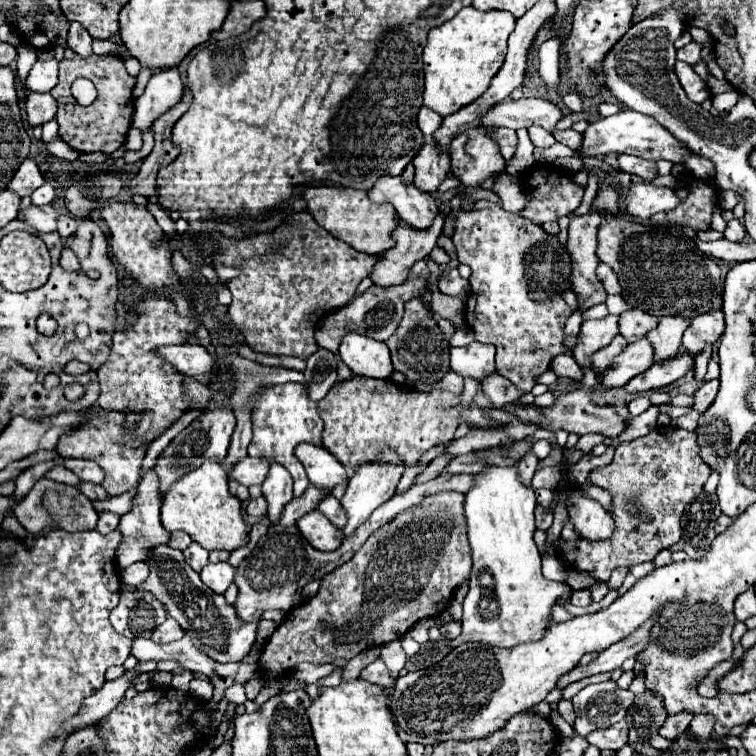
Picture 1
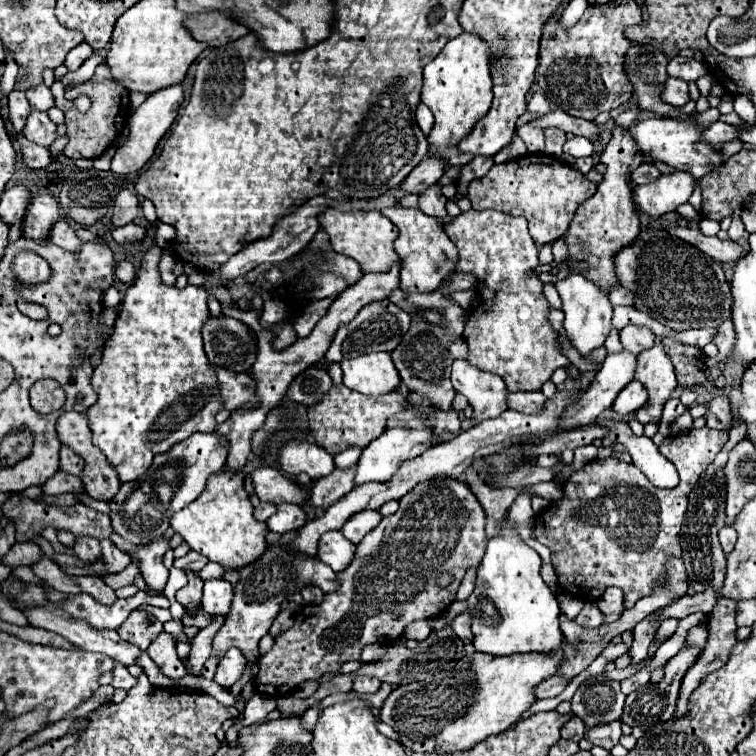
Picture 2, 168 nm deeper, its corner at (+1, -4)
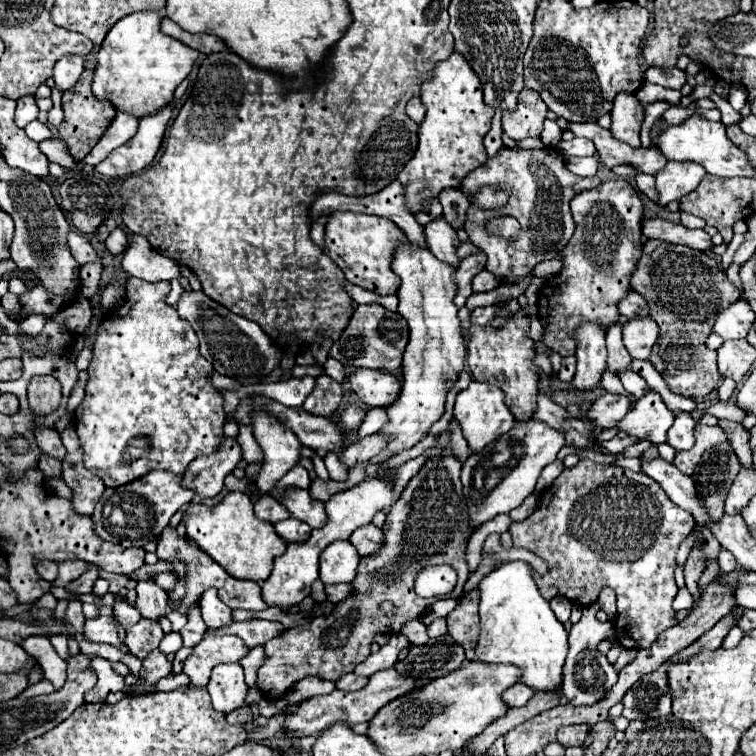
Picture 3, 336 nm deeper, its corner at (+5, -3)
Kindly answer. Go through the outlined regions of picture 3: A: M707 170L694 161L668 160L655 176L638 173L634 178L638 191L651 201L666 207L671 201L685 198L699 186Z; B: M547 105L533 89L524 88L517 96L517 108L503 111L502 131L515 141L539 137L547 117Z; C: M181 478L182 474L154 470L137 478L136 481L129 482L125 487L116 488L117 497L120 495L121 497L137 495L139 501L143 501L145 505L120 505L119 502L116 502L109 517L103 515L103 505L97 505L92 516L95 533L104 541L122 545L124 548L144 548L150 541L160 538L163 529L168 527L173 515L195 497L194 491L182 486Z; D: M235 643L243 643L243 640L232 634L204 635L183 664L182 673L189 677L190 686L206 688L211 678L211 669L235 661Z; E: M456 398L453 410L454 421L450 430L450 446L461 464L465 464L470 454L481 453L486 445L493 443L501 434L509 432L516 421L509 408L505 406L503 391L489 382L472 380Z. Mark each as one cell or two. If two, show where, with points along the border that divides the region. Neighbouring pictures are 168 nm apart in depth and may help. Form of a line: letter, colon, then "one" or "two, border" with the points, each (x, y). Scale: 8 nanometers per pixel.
A: two, border (654, 176), (656, 190), (658, 203)
B: one
C: one
D: one
E: two, border (454, 421), (459, 425), (470, 453)

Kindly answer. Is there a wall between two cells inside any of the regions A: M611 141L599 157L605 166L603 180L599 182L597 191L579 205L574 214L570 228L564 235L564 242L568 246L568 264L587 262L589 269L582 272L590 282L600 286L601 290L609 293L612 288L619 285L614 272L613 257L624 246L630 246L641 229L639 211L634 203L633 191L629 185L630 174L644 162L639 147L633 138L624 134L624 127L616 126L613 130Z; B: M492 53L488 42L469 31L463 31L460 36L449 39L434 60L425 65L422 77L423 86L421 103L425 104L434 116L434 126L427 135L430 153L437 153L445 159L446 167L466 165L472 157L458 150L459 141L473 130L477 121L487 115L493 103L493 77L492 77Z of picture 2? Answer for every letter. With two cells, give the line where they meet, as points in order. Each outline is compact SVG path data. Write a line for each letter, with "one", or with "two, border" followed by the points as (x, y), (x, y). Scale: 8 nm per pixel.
A: one
B: one

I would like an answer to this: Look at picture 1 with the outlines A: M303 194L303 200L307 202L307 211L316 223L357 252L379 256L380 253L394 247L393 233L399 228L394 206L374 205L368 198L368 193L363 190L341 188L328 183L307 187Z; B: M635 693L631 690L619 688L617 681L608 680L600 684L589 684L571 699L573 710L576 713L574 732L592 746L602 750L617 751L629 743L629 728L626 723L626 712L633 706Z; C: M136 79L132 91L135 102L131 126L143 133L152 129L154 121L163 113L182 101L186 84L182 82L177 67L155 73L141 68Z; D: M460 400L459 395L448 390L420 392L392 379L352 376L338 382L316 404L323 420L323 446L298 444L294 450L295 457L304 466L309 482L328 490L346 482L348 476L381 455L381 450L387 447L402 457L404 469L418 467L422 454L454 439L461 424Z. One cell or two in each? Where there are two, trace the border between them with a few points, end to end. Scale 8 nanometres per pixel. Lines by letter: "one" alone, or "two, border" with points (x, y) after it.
A: one
B: two, border (624, 719), (622, 718), (608, 727), (594, 729), (585, 737)
C: two, border (152, 72), (143, 92), (135, 100)
D: two, border (322, 447), (341, 463), (348, 475)

